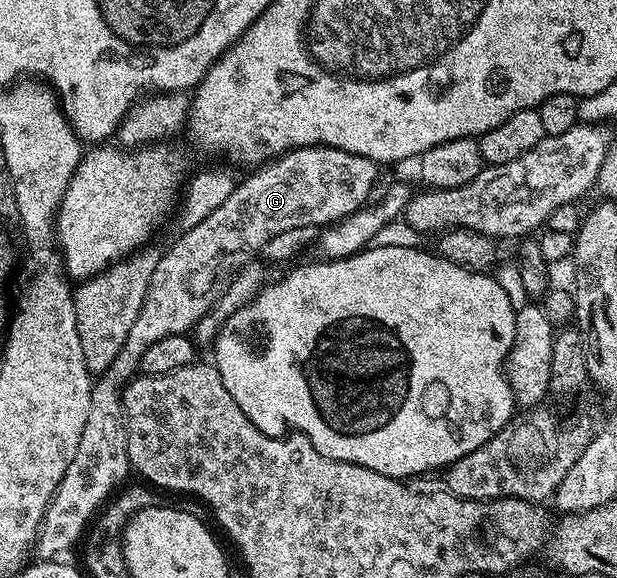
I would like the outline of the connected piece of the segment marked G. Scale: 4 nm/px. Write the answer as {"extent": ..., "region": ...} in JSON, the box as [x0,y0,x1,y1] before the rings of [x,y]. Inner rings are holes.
{"extent":[33,144,381,561],"region":[[[327,144],[293,148],[290,152],[285,152],[282,156],[276,156],[268,160],[266,164],[256,167],[252,172],[255,172],[252,176],[247,176],[244,180],[242,177],[236,183],[233,194],[229,194],[229,198],[225,198],[225,202],[221,202],[221,206],[217,206],[217,210],[213,210],[209,218],[205,218],[205,222],[197,222],[197,226],[193,226],[188,232],[178,237],[180,240],[168,252],[164,251],[160,255],[157,270],[153,270],[153,278],[149,282],[149,290],[141,306],[141,314],[137,314],[137,322],[133,322],[133,330],[129,330],[129,338],[125,338],[125,346],[121,346],[117,358],[113,358],[111,365],[91,385],[89,418],[85,418],[85,430],[81,430],[81,442],[77,442],[77,454],[73,454],[73,462],[69,462],[69,470],[65,470],[45,510],[39,535],[35,538],[33,552],[34,555],[39,555],[36,557],[40,561],[54,561],[62,557],[59,555],[69,551],[75,543],[76,547],[84,539],[93,517],[104,507],[108,497],[124,483],[122,480],[126,478],[127,472],[132,471],[131,459],[127,453],[127,416],[123,412],[123,390],[140,371],[139,363],[141,358],[145,358],[145,350],[149,350],[153,342],[158,342],[161,338],[169,338],[169,334],[190,333],[198,321],[214,308],[220,293],[236,272],[262,253],[265,242],[269,242],[269,238],[277,234],[285,234],[285,230],[294,228],[326,226],[343,222],[346,216],[353,215],[363,203],[366,205],[370,201],[374,182],[381,176],[380,165],[368,156],[349,154],[345,150],[337,150]]]}

